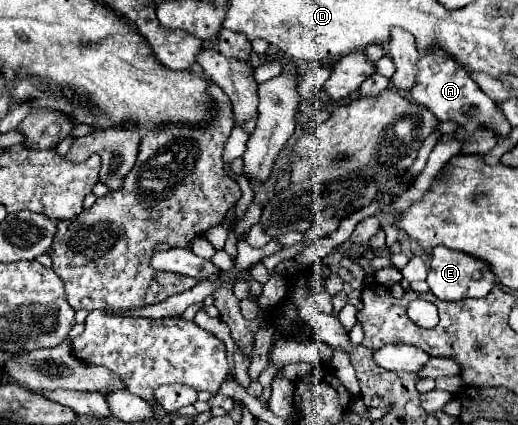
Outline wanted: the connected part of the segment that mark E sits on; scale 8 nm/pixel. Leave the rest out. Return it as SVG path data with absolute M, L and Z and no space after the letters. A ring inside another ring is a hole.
M440 244L432 252L432 262L430 262L430 272L428 272L426 282L432 290L432 294L436 294L440 300L456 302L462 298L484 298L492 290L496 276L492 272L492 268L488 266L488 262L474 258L460 250L448 250L446 246Z

